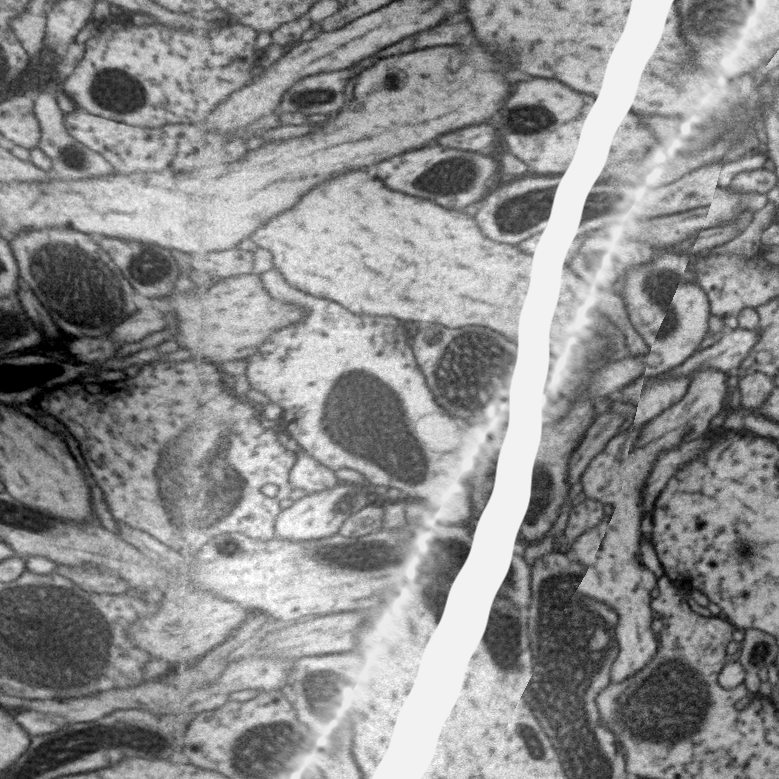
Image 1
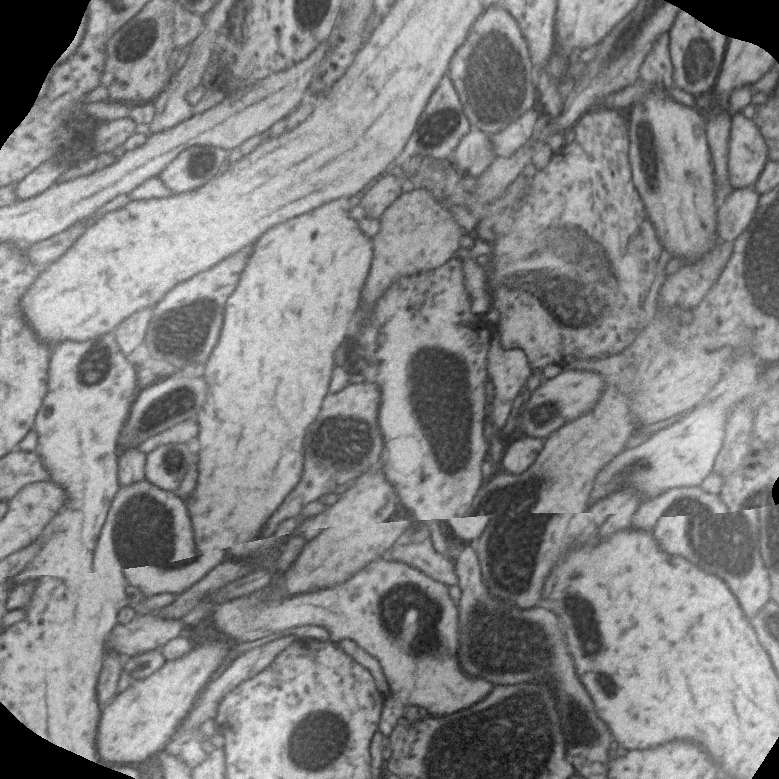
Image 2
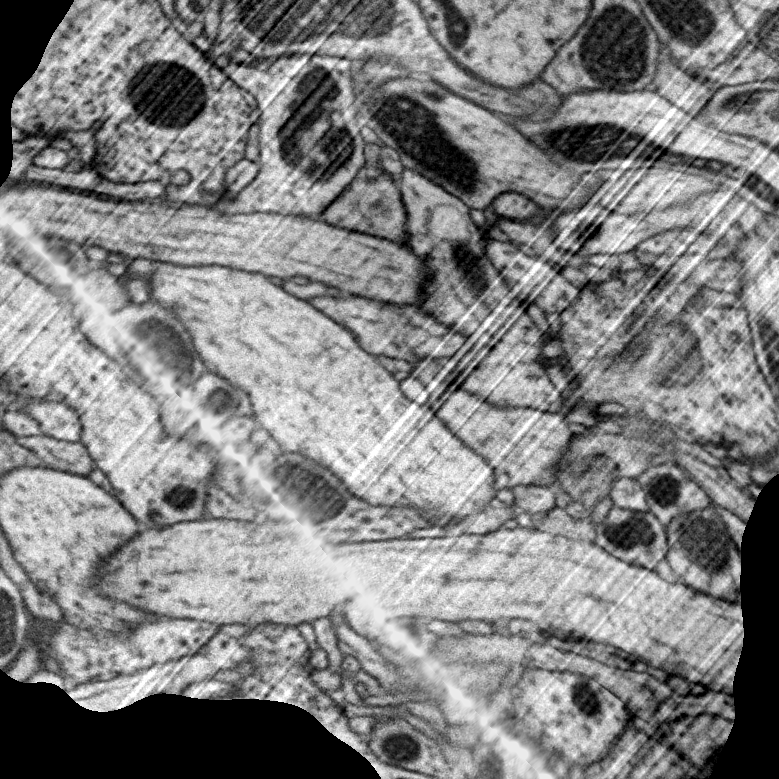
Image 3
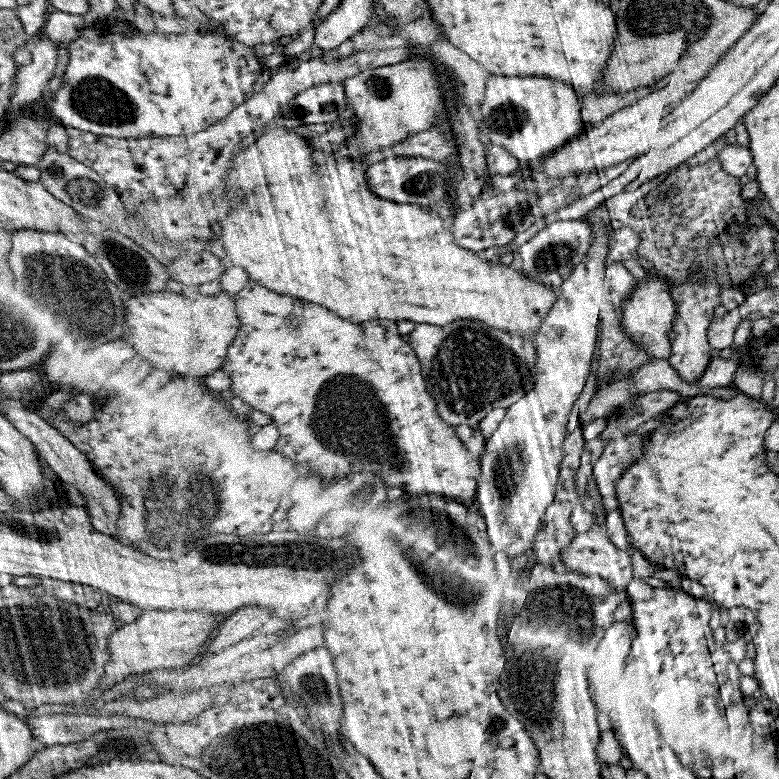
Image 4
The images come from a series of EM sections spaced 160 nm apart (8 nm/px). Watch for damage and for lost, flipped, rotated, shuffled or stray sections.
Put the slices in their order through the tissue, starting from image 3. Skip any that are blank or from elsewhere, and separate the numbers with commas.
3, 2, 1, 4

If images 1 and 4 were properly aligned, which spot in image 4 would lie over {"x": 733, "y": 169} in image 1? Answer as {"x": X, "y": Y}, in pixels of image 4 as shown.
{"x": 705, "y": 148}

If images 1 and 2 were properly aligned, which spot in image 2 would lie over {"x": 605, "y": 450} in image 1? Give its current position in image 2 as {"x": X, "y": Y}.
{"x": 342, "y": 570}

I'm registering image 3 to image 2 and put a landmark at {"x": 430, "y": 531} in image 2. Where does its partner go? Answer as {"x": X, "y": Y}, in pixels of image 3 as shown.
{"x": 378, "y": 213}

